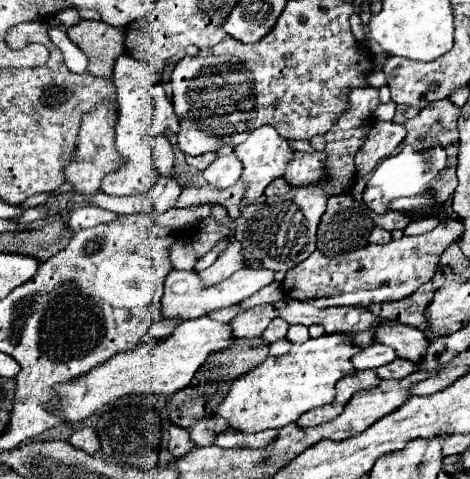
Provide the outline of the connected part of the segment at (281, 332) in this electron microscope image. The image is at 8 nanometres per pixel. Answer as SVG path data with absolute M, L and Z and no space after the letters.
M278 317L269 324L269 327L264 331L262 338L267 345L270 345L277 340L285 338L288 328L289 324Z

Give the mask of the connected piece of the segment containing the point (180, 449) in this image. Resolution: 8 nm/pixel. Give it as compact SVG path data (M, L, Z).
M171 425L169 427L169 435L171 435L169 453L173 453L175 457L183 457L183 455L187 455L195 447L195 443L191 441L187 429L181 429L177 425Z

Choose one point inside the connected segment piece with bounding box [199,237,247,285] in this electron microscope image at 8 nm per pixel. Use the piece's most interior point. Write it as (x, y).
(231, 260)

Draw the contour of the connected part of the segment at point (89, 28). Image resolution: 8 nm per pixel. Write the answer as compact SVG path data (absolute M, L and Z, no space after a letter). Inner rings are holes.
M81 21L81 23L73 25L73 27L69 27L67 35L87 55L87 59L89 59L87 71L93 73L95 77L111 79L113 67L115 67L115 59L121 53L125 53L125 29L111 27L111 25L103 23L103 21Z

